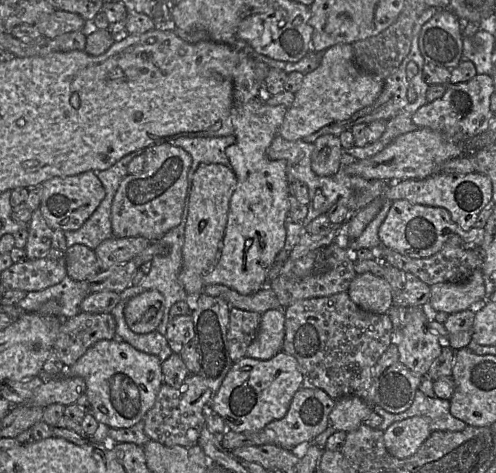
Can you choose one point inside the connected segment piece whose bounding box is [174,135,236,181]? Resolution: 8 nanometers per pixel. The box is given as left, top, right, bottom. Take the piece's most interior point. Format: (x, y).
(212, 150)

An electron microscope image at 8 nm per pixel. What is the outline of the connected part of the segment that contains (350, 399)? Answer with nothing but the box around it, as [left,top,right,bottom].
[329,396,371,431]

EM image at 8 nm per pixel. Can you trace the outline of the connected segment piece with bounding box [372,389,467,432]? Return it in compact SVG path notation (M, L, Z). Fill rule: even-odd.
M419 389L415 393L411 406L403 412L390 413L377 404L372 407L372 412L382 417L382 423L378 429L383 432L392 423L415 416L427 417L432 431L461 431L467 426L465 422L451 415L449 400L428 397Z

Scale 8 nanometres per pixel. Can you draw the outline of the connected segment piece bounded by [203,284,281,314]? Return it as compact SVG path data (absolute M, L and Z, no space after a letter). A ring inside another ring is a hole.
M208 284L203 292L213 297L224 299L230 307L262 314L270 309L281 309L274 292L267 285L258 292L242 295L233 289L220 284Z

